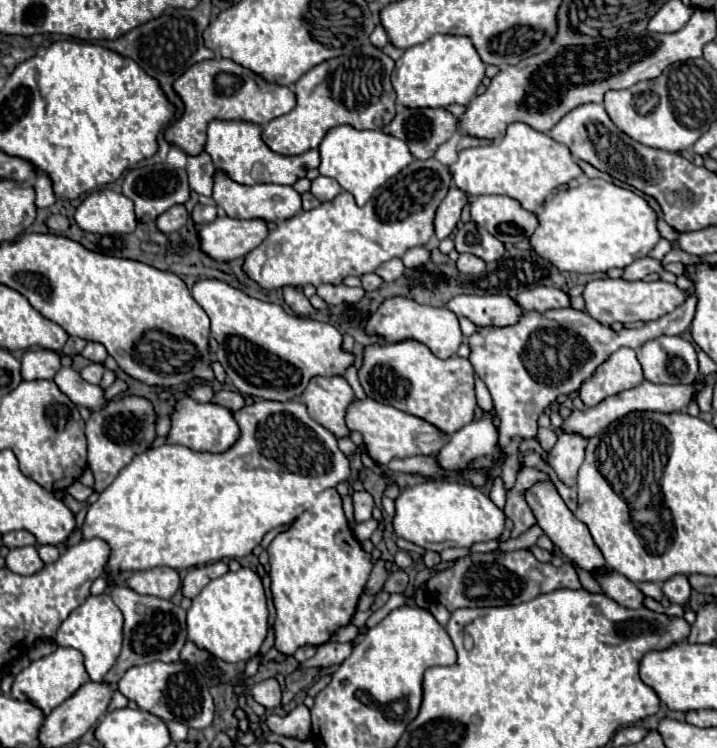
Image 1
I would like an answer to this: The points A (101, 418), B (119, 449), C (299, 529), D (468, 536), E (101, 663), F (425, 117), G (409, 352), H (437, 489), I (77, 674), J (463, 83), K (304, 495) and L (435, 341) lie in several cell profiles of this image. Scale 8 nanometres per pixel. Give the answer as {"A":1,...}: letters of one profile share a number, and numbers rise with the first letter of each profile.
{"A":1,"B":1,"C":2,"D":3,"E":4,"F":5,"G":6,"H":3,"I":7,"J":8,"K":9,"L":10}

